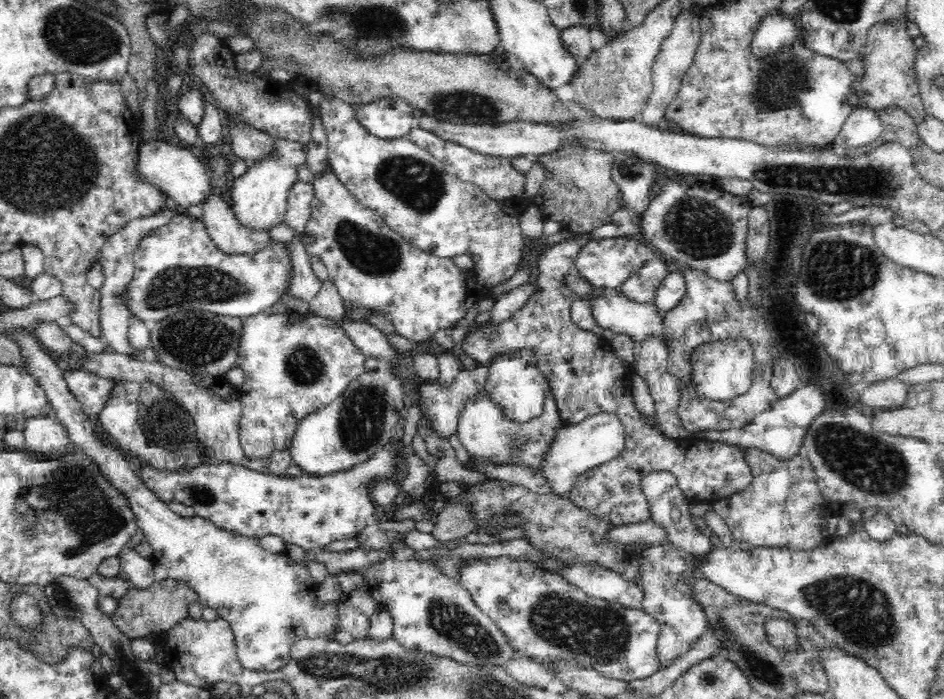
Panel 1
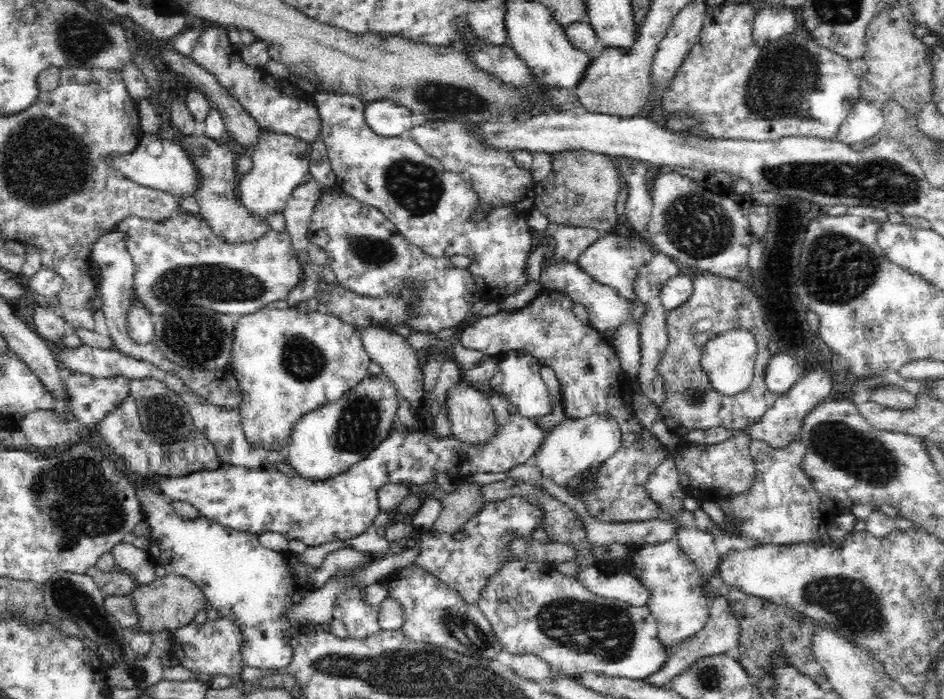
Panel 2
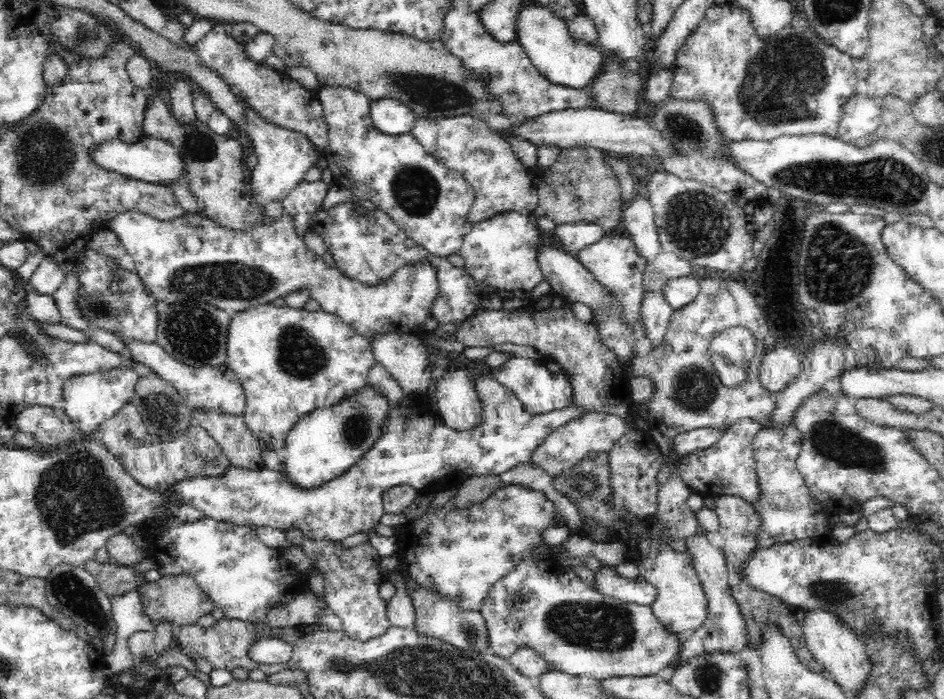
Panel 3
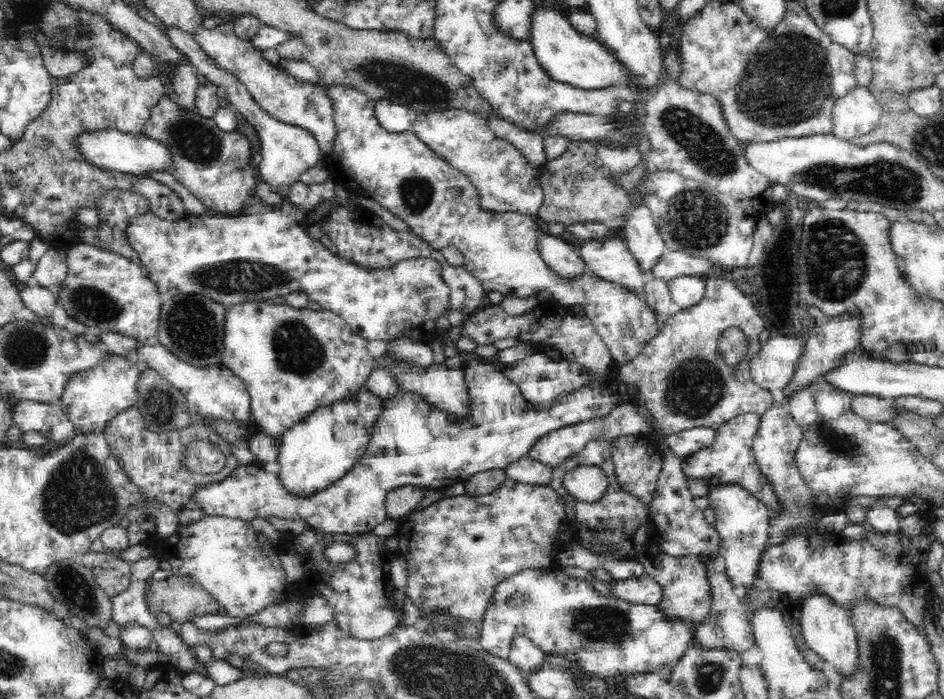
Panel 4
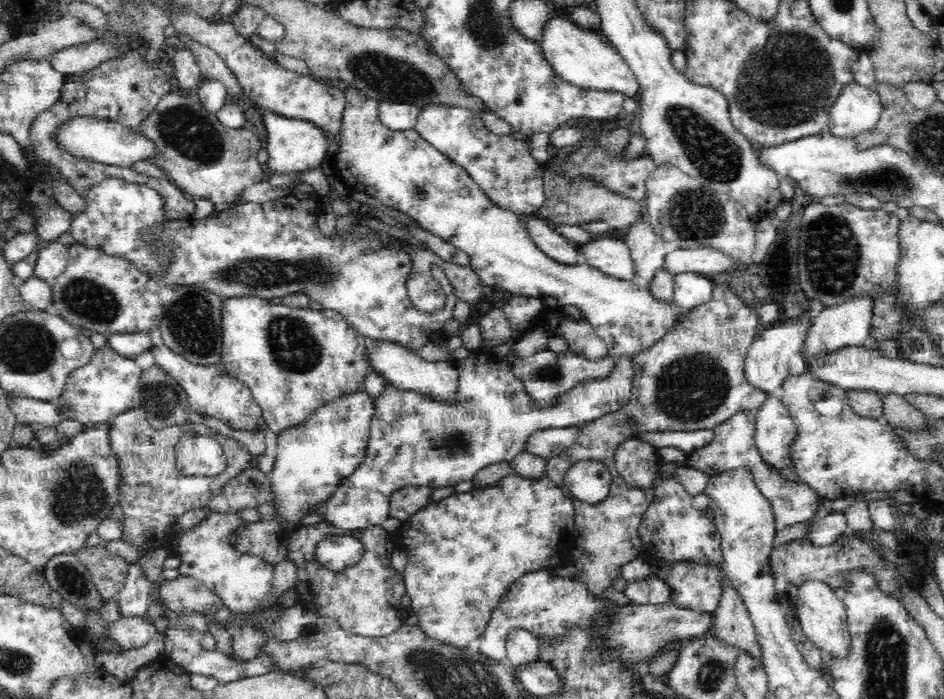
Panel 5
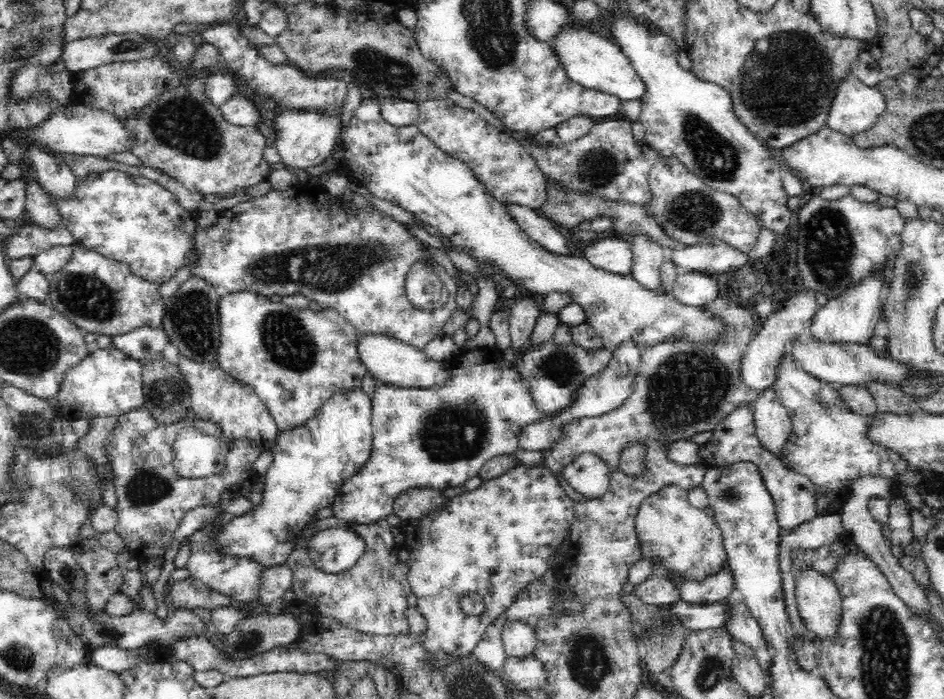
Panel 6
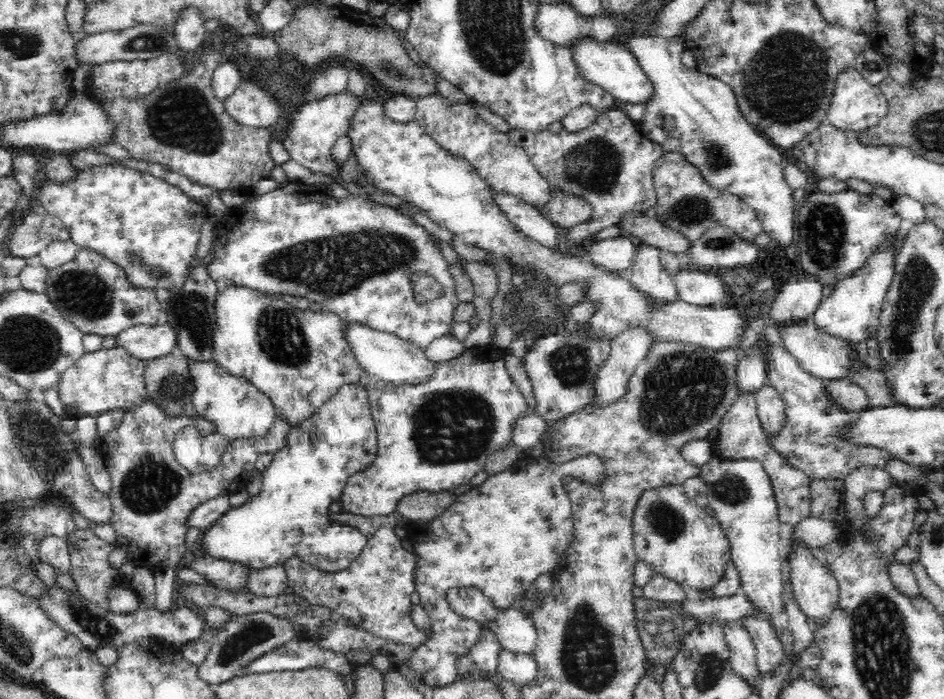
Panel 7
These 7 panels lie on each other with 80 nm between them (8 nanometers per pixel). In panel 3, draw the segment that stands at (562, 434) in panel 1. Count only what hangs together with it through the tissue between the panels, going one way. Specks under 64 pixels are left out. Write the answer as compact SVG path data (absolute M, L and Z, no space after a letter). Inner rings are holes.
M592 410L590 414L582 416L580 419L571 420L570 423L564 424L563 427L557 428L545 437L544 442L534 450L530 462L545 470L550 476L560 476L565 469L570 472L571 467L576 461L580 461L590 449L596 449L599 452L606 452L607 454L617 444L617 441L622 438L625 430L628 428L628 421L618 415L618 413L600 413Z

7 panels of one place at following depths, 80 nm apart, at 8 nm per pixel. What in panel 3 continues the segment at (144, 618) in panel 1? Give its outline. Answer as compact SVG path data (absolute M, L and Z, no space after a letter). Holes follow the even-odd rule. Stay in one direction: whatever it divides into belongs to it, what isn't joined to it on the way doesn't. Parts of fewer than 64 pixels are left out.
M162 575L154 582L141 581L137 586L142 601L143 611L152 619L154 626L160 622L169 622L174 629L186 624L194 624L202 615L210 614L214 603L196 581L186 575Z

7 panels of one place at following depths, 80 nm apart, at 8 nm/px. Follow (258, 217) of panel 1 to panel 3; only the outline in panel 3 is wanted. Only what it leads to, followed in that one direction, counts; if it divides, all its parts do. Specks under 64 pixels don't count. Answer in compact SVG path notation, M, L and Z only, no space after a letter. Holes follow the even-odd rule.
M242 93L236 95L236 98L243 110L244 123L246 123L244 128L252 140L252 148L258 159L258 163L252 169L249 188L251 202L261 208L270 202L282 203L290 194L290 190L304 181L306 172L315 166L319 150L307 136L296 132L295 129L284 128L282 125L276 126L271 121L264 120L259 112L247 104L247 99L242 97Z

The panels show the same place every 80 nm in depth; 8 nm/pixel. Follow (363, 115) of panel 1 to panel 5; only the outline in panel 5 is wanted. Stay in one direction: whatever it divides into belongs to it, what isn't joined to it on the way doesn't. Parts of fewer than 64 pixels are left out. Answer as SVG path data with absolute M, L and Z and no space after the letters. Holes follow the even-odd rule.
M384 98L379 101L379 119L391 129L412 128L418 120L419 112L420 107L416 104Z

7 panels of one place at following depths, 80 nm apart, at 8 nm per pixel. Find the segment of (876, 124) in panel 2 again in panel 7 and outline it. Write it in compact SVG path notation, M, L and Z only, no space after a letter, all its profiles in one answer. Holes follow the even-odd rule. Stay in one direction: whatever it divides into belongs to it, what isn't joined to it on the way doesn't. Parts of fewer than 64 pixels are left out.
M852 64L837 72L834 80L833 95L825 121L835 125L836 128L852 131L864 130L878 124L888 114L887 96L878 86L872 86Z

